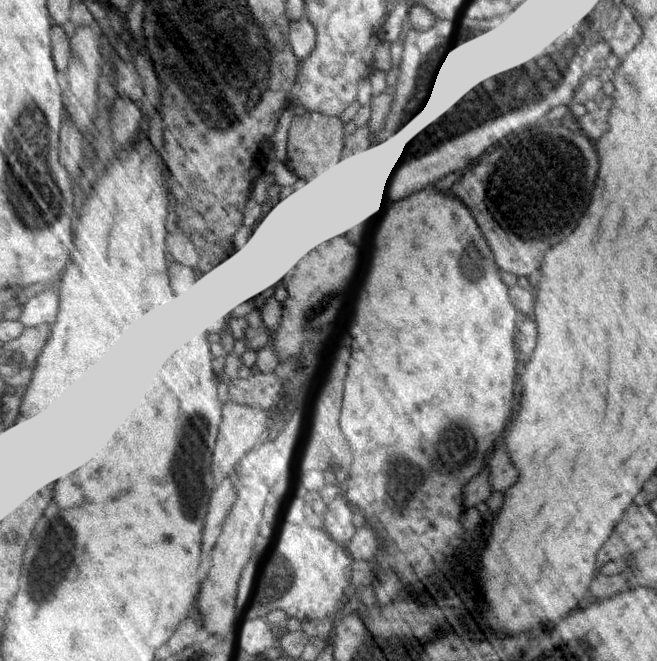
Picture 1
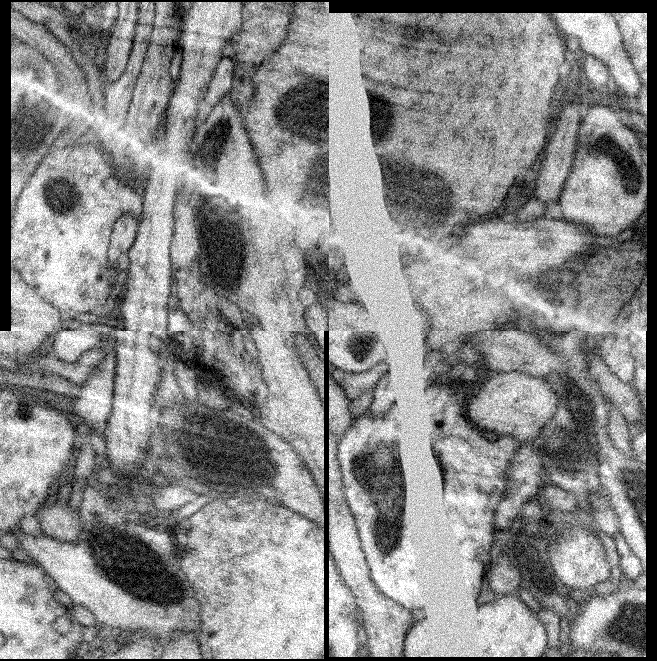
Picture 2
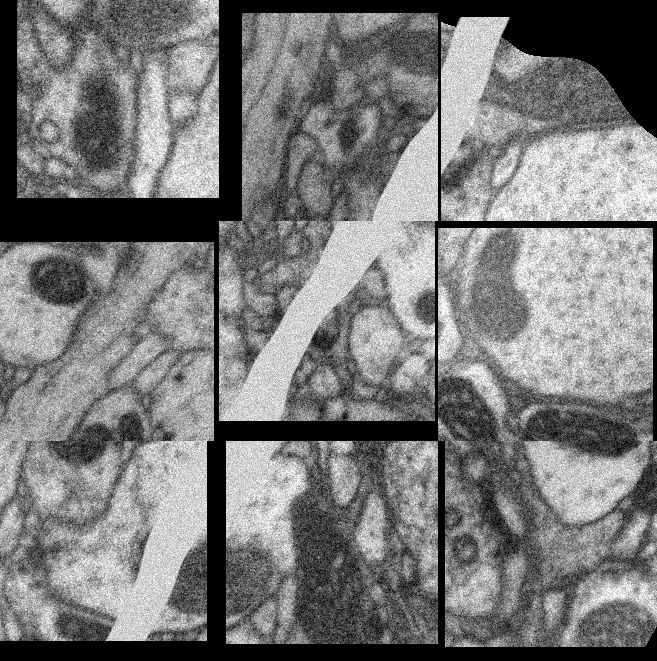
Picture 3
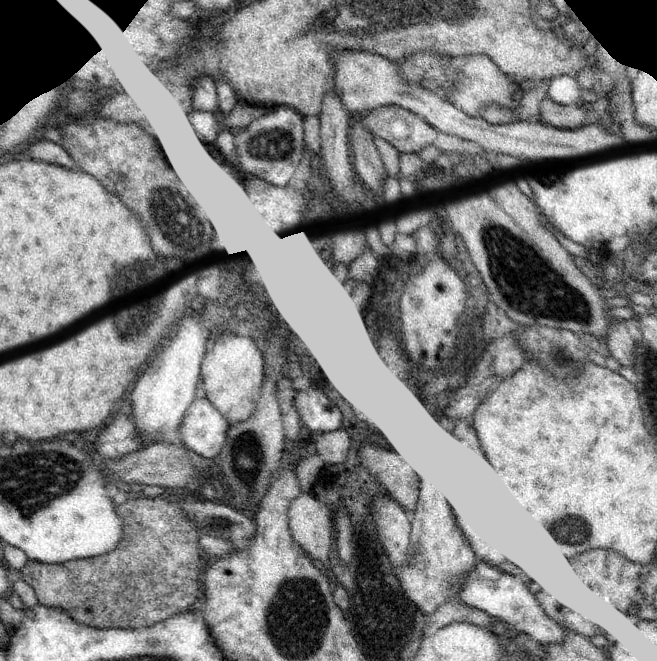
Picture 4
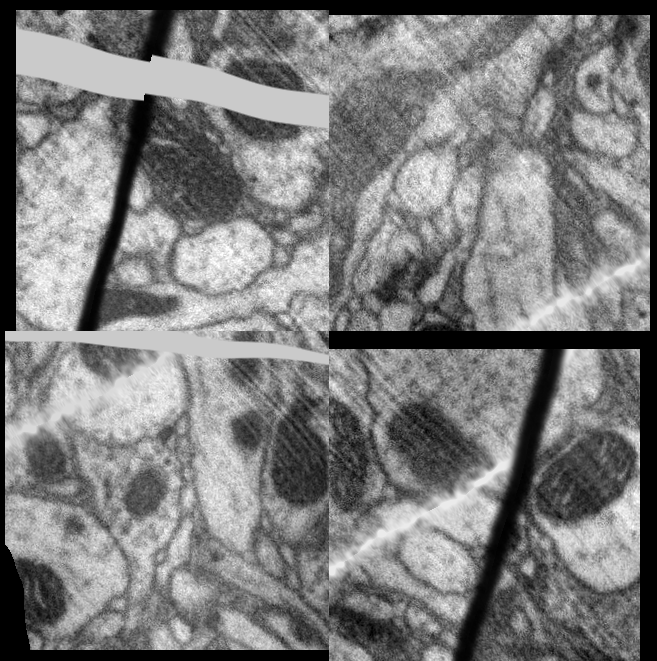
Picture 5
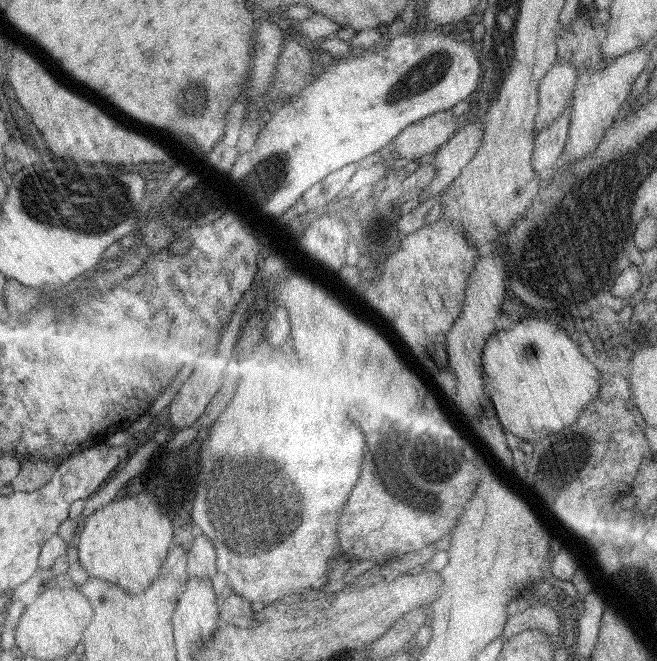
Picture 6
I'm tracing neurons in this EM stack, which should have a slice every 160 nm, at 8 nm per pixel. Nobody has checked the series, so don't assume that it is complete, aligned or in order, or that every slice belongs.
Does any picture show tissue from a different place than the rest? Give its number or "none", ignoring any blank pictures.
1

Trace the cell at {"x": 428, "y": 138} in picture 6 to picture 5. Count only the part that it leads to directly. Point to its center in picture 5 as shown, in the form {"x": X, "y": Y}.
{"x": 612, "y": 133}

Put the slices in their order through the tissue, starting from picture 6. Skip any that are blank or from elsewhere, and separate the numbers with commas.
6, 3, 5, 4, 2

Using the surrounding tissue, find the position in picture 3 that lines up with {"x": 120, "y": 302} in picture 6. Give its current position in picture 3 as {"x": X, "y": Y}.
{"x": 490, "y": 501}

